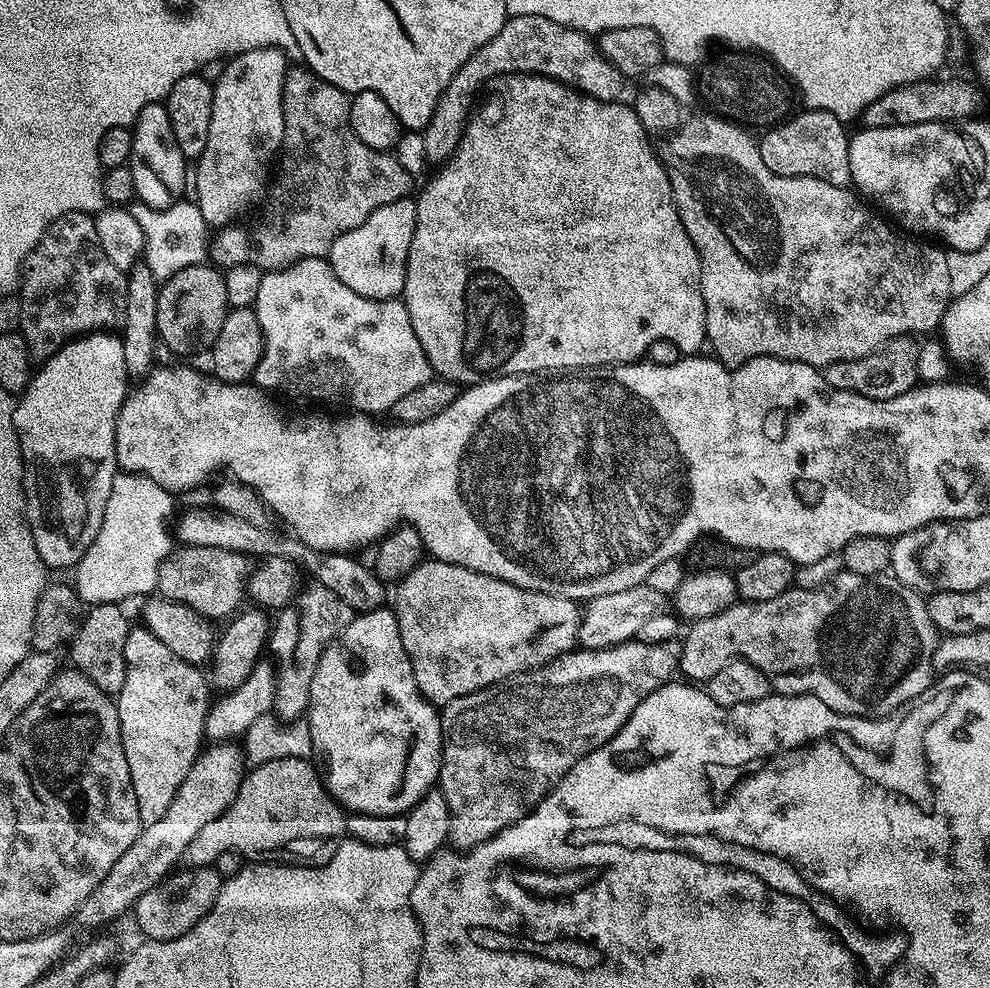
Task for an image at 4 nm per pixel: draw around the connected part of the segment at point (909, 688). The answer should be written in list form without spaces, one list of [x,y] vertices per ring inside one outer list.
[[[841,570],[838,575],[833,576],[831,580],[826,581],[826,583],[824,583],[820,588],[798,588],[793,586],[789,588],[788,591],[783,592],[782,594],[778,594],[778,598],[770,598],[770,602],[754,602],[753,604],[749,604],[747,602],[737,602],[729,606],[726,610],[722,610],[722,614],[714,614],[710,618],[702,618],[701,620],[695,621],[695,623],[693,623],[689,628],[692,629],[690,629],[689,632],[687,629],[687,631],[685,631],[682,636],[682,641],[684,640],[684,645],[679,645],[678,648],[678,651],[680,653],[680,663],[678,665],[678,668],[681,673],[685,672],[685,674],[689,676],[685,676],[689,681],[707,682],[707,680],[710,679],[711,676],[713,676],[714,674],[718,674],[718,670],[722,670],[722,666],[726,666],[732,661],[733,658],[739,658],[745,660],[746,662],[750,662],[755,668],[765,672],[766,675],[768,675],[769,680],[771,680],[772,682],[773,689],[775,689],[775,691],[779,693],[779,695],[813,696],[814,698],[818,698],[822,702],[826,702],[826,706],[830,706],[830,710],[840,712],[843,716],[863,716],[865,718],[891,717],[893,715],[892,711],[894,711],[895,708],[901,707],[900,709],[903,709],[905,705],[915,700],[916,697],[923,694],[925,690],[927,690],[927,688],[931,688],[934,683],[934,669],[932,666],[932,659],[934,658],[934,650],[936,649],[936,645],[938,643],[938,629],[934,626],[934,622],[930,618],[925,597],[921,595],[921,593],[915,592],[915,590],[913,590],[912,588],[907,588],[906,585],[900,583],[899,580],[893,578],[891,575],[888,574],[885,574],[883,576],[859,576],[858,574],[854,574],[853,572],[845,572]]]

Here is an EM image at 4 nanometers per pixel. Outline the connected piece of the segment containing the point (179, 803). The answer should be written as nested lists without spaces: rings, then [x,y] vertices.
[[[216,742],[208,747],[197,756],[190,774],[186,774],[182,786],[178,786],[178,794],[174,794],[170,810],[166,810],[158,822],[141,827],[134,846],[130,846],[130,850],[126,850],[126,854],[122,854],[122,858],[110,866],[110,874],[106,874],[94,894],[82,902],[74,917],[74,924],[78,927],[90,928],[94,924],[104,924],[122,915],[127,908],[129,911],[136,900],[146,894],[146,890],[156,887],[169,875],[170,868],[178,860],[185,859],[190,842],[194,842],[198,830],[202,830],[206,822],[214,822],[214,818],[221,816],[230,806],[246,775],[245,751],[236,742]]]

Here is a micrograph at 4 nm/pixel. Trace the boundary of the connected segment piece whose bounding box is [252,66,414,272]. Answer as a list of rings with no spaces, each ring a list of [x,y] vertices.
[[[289,67],[284,73],[284,140],[278,153],[284,162],[284,176],[296,184],[296,192],[292,192],[292,196],[296,196],[296,208],[268,208],[264,228],[256,228],[260,244],[252,244],[252,252],[256,252],[260,265],[268,264],[264,272],[277,272],[300,260],[327,257],[330,246],[342,232],[362,226],[376,208],[405,199],[414,182],[414,176],[400,165],[391,151],[366,146],[366,142],[354,134],[350,126],[349,93],[314,75],[311,68],[299,67]]]

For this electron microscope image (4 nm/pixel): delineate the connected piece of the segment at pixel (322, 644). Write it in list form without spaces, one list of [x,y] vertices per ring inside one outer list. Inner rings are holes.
[[[320,583],[311,584],[301,596],[299,593],[294,600],[296,641],[292,644],[292,657],[280,669],[277,667],[274,672],[271,711],[284,722],[299,721],[307,713],[308,703],[312,697],[310,686],[314,682],[318,662],[328,649],[328,645],[333,643],[347,624],[354,619],[353,608],[338,598],[337,594]]]

